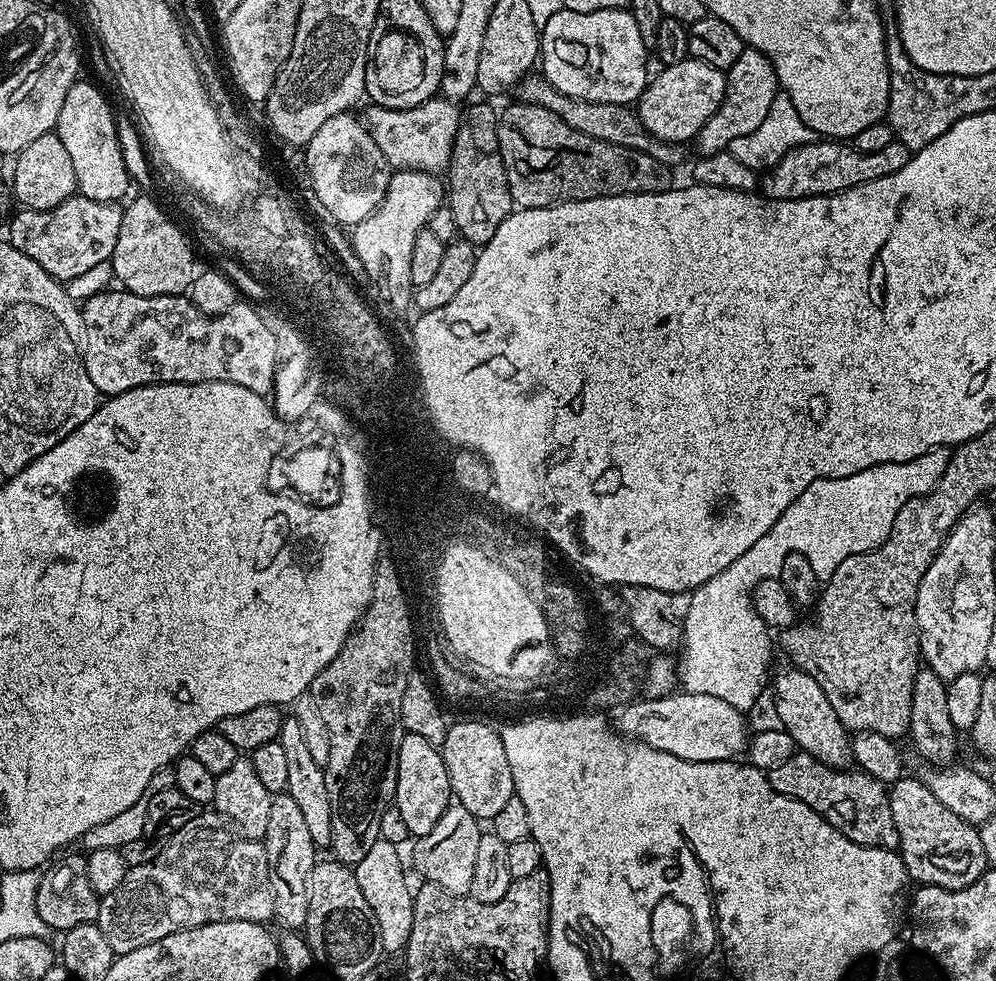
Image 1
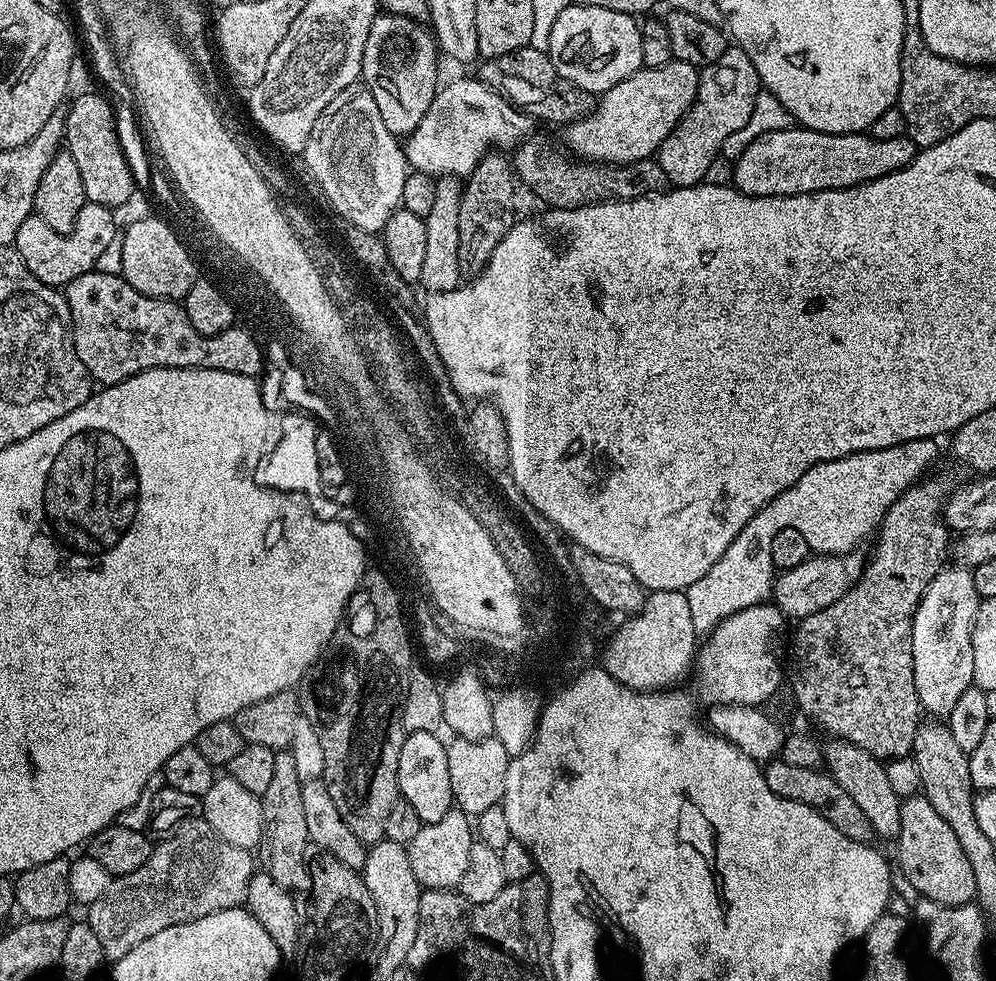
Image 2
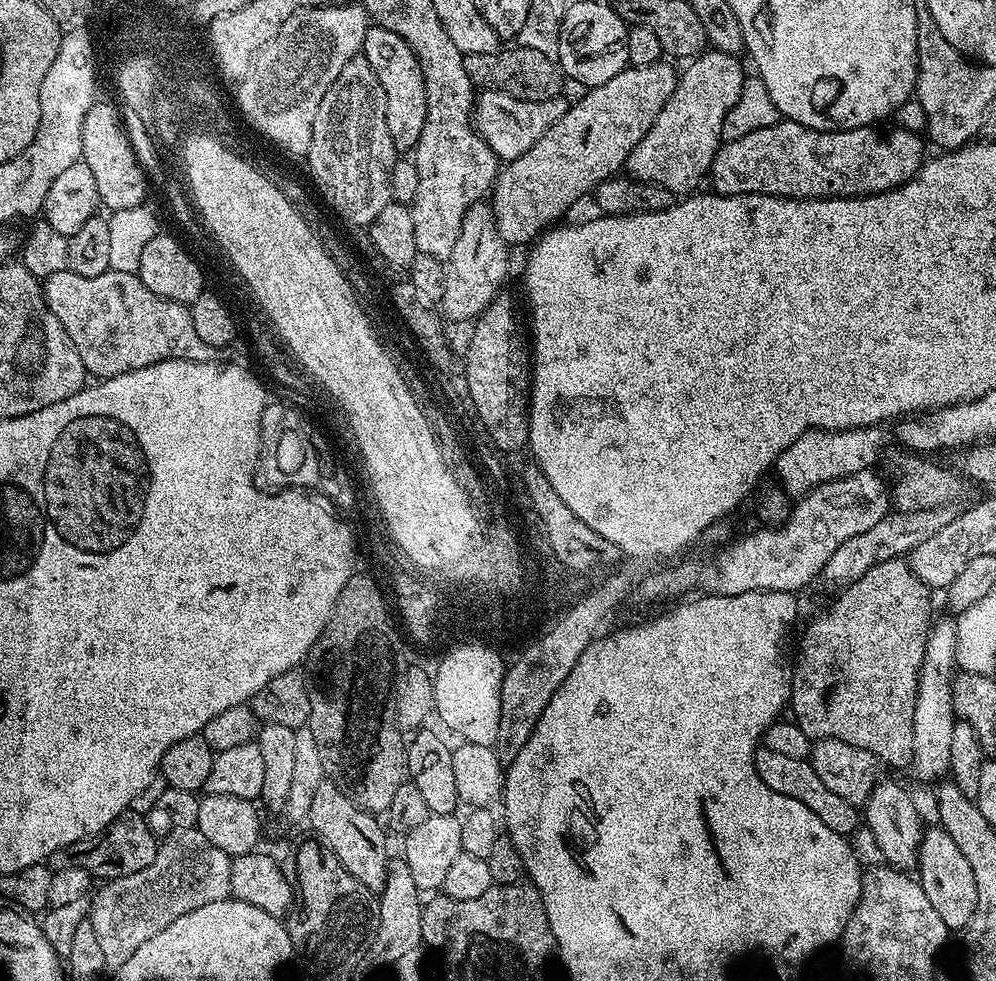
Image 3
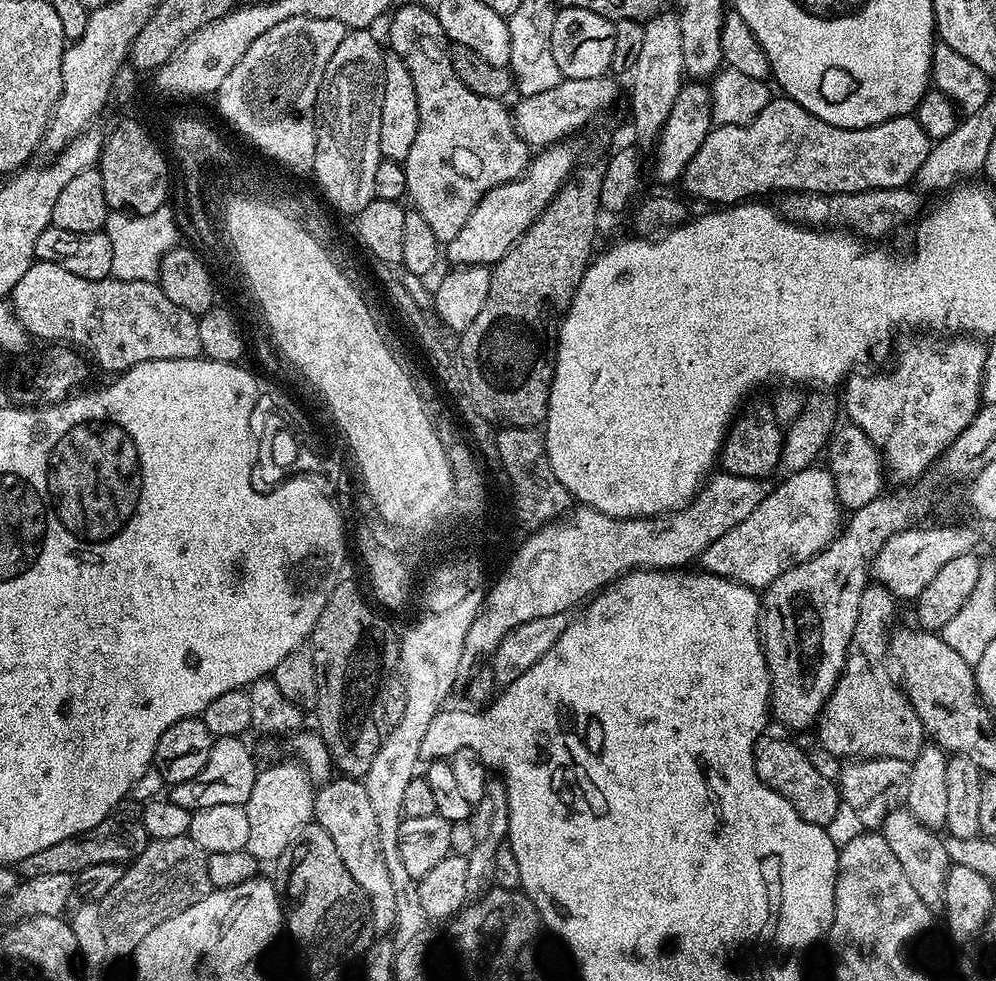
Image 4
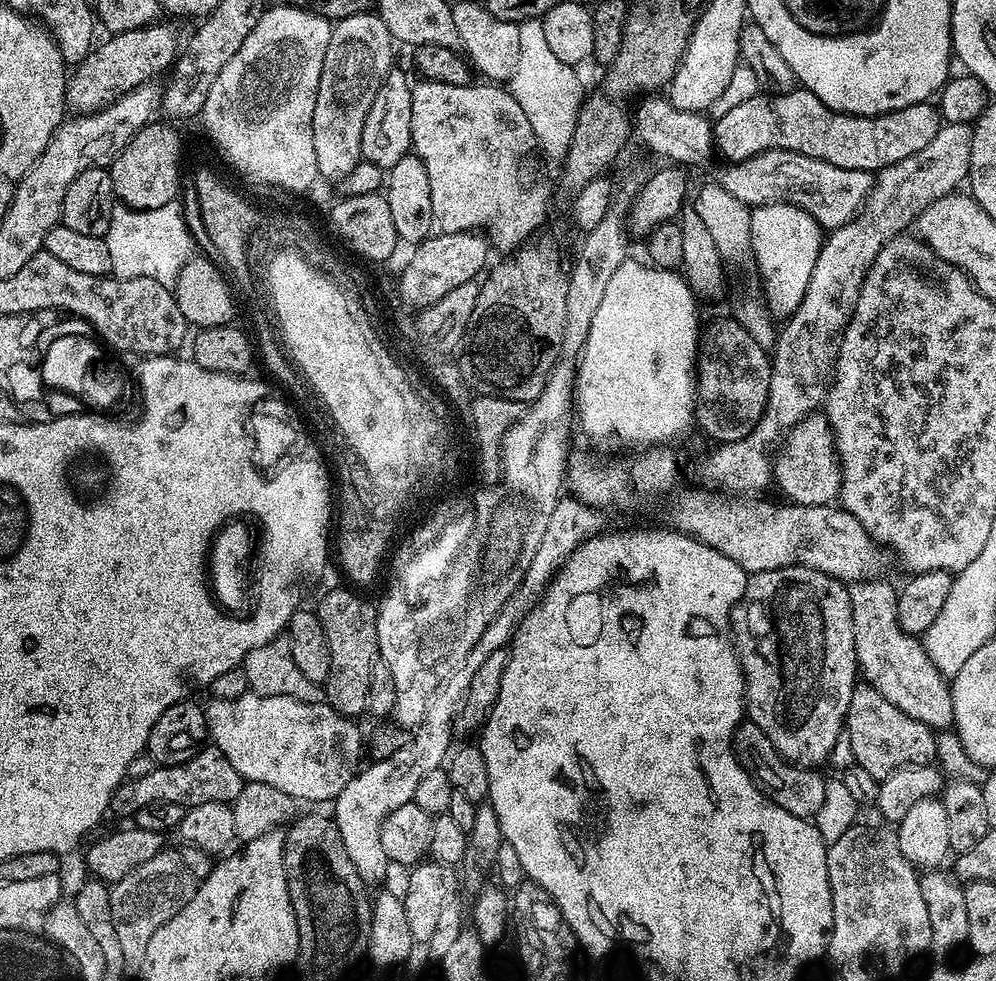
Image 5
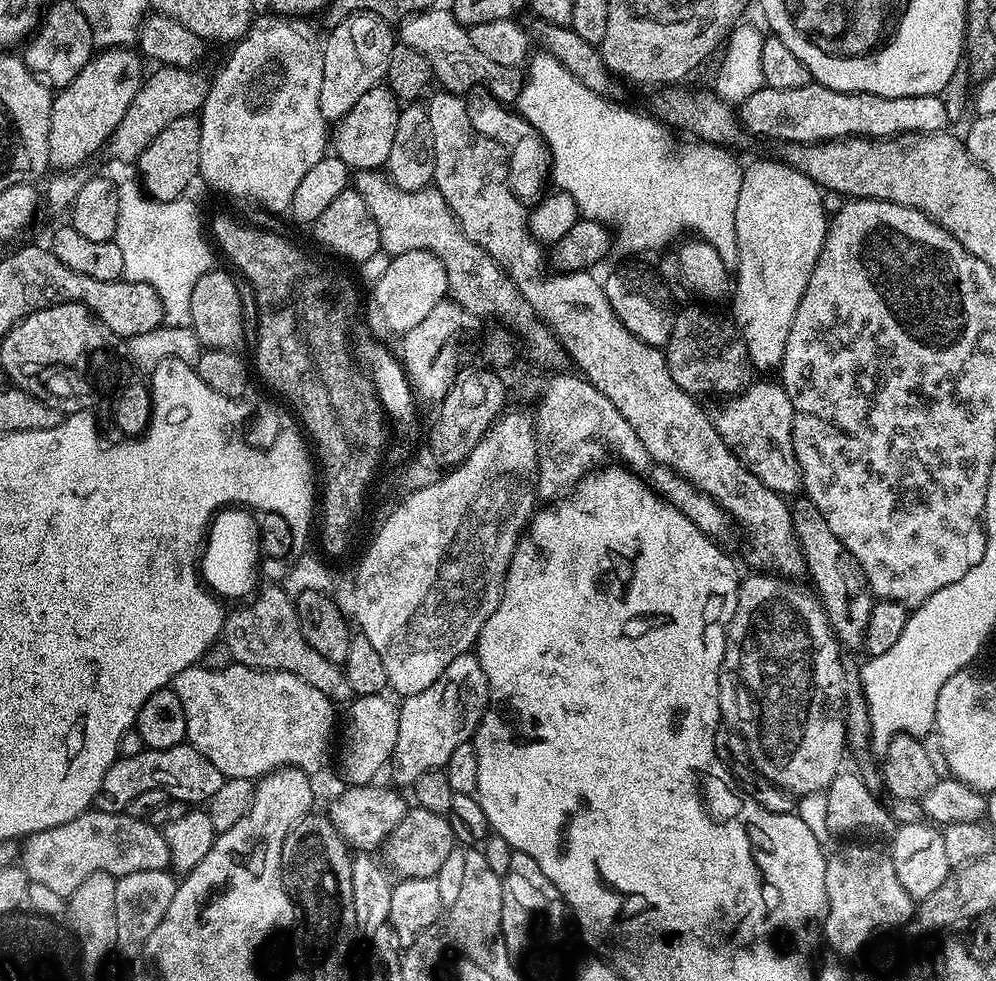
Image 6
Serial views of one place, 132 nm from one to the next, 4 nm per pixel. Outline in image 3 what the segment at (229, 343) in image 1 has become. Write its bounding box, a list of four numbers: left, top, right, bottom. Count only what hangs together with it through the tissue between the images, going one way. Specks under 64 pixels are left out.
[42,270,217,381]

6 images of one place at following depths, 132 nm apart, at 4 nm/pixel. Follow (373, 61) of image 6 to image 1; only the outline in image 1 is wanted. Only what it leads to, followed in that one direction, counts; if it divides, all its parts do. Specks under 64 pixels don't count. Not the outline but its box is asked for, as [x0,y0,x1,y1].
[309,111,393,226]

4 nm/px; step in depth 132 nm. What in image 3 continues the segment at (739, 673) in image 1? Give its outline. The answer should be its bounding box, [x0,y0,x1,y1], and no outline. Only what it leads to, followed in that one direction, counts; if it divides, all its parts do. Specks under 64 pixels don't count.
[774,427,890,498]

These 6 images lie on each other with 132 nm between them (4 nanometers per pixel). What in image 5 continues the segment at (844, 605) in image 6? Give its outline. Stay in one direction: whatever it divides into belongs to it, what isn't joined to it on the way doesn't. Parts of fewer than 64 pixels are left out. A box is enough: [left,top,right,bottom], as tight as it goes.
[848,578,954,730]

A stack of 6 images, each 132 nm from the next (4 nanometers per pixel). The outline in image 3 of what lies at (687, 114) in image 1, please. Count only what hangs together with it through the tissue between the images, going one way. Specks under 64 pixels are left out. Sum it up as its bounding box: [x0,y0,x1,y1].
[490,62,677,245]

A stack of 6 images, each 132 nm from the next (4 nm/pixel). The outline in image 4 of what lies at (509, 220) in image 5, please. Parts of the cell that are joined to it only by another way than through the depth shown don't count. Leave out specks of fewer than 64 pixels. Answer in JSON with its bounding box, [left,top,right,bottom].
[387,4,530,242]

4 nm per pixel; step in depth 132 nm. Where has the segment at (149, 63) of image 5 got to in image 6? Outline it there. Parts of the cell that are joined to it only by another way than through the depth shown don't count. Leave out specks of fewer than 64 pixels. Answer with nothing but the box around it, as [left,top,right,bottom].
[48,47,146,169]

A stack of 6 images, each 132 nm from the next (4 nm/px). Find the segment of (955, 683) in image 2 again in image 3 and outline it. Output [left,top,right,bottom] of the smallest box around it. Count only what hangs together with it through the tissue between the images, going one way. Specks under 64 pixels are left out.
[910,619,958,782]

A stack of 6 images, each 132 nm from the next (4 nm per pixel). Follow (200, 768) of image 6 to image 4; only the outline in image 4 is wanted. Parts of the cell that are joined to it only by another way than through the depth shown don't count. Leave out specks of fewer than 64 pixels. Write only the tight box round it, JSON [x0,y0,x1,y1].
[170,736,258,813]

